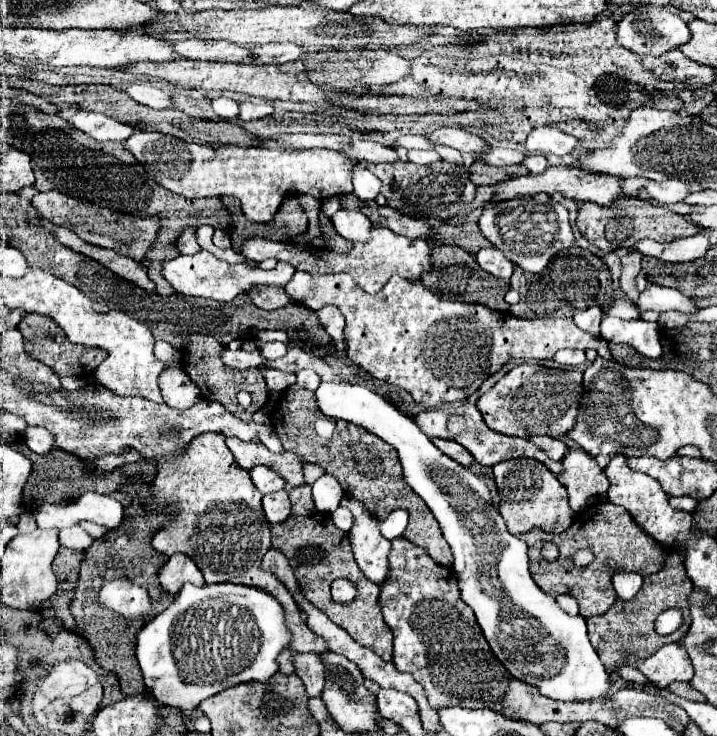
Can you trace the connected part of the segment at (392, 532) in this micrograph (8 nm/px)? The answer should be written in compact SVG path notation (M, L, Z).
M398 509L398 511L390 513L386 519L378 521L378 529L380 529L382 537L392 541L402 535L402 531L406 529L406 523L408 523L408 513L404 509Z

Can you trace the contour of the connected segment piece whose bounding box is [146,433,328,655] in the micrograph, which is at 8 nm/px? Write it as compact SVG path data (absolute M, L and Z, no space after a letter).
M204 433L192 439L182 457L160 457L156 461L158 475L154 479L154 493L146 501L148 509L172 507L178 513L152 539L152 547L160 553L186 553L202 571L206 583L238 583L258 587L284 607L286 625L292 633L290 649L300 653L324 653L328 645L322 637L308 629L300 619L300 609L292 595L278 579L260 569L264 553L270 549L270 523L262 513L262 495L250 481L248 471L240 469L224 443L224 435Z

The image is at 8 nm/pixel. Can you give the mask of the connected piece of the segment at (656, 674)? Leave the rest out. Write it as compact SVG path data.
M668 643L660 647L652 657L638 659L638 657L626 657L626 661L634 667L638 667L656 687L664 689L672 681L690 681L692 679L692 663L690 655L686 653L684 645Z

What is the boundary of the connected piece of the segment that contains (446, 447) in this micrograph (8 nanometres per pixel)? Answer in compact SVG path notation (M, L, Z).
M434 439L434 445L448 457L452 457L454 461L458 461L460 465L468 467L472 463L472 455L468 453L468 449L464 449L460 443L456 441L448 441L448 439Z

